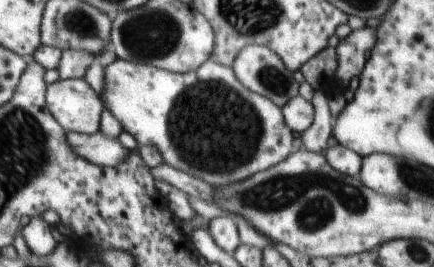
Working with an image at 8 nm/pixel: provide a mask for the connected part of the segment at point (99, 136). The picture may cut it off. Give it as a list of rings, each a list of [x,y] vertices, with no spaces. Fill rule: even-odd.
[[[68,131],[67,142],[79,156],[84,156],[97,166],[109,166],[112,170],[119,169],[131,152],[131,149],[121,144],[119,138],[109,138],[101,131],[92,135]]]

